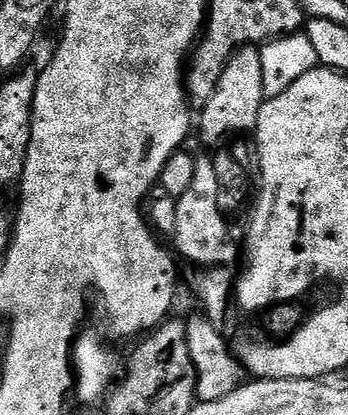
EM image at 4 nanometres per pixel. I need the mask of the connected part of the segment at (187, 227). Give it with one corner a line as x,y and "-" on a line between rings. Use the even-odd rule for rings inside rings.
203,155
197,157
195,163
195,175
191,178
191,185
187,191
183,191
181,197
176,198
177,210
175,211
175,227
171,234
171,240
177,244
176,252
189,260
194,266
232,266
236,257
239,257
239,245
233,242
233,237
229,234
229,225
225,222
226,214
219,207
218,198
218,178
215,175
215,163
212,156

